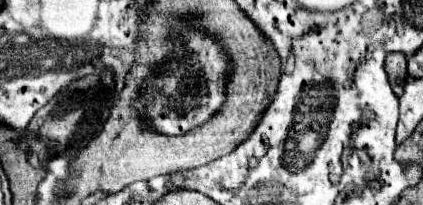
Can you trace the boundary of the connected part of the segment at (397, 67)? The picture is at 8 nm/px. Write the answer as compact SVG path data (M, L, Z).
M389 52L385 58L385 72L389 76L389 84L397 96L403 94L403 84L407 78L407 58L401 52Z

